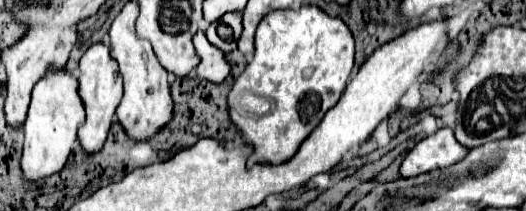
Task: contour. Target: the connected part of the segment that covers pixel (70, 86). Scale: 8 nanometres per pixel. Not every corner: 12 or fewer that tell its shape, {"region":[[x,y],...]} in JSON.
{"region":[[71,73],[33,89],[21,171],[59,173],[85,119]]}

